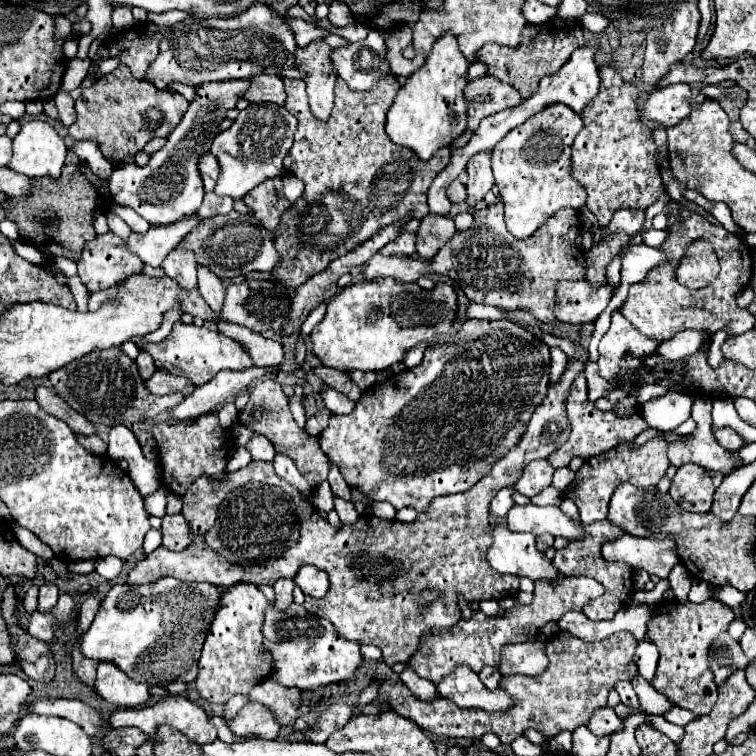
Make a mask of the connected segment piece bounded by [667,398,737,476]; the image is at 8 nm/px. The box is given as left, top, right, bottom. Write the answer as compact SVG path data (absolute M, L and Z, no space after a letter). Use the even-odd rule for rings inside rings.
M695 400L691 418L697 422L695 432L689 438L671 442L667 448L669 462L679 468L687 462L701 464L707 470L717 470L723 476L737 468L737 458L727 452L715 438L711 428L711 400Z

